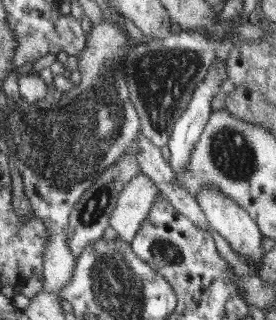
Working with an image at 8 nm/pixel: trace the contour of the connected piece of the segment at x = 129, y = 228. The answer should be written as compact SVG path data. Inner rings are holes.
M140 174L122 189L121 197L110 215L109 225L118 233L118 238L132 241L149 217L160 188L154 180Z

